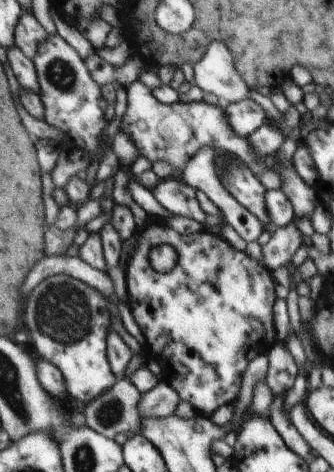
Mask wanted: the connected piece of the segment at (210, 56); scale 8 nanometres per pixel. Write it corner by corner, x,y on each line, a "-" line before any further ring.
212,41
205,56
194,64
194,85
197,85
202,91
210,91
218,97
219,105
226,107
234,102
242,101
249,97
249,87
240,79
239,72
235,68
235,57
226,42

